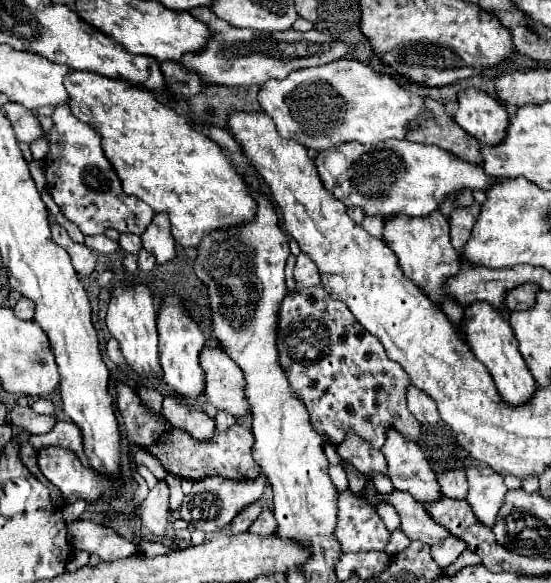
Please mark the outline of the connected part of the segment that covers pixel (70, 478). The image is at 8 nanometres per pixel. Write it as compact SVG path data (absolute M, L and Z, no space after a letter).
M42 448L38 452L38 466L46 480L60 488L66 502L76 502L78 498L94 502L104 490L102 476L84 468L80 458L68 448Z

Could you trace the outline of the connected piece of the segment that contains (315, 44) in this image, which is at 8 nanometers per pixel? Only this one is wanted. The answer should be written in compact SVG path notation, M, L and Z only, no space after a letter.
M202 6L196 10L190 10L196 18L206 22L210 30L214 32L212 42L208 44L208 50L204 54L192 54L192 58L184 58L184 66L196 70L200 76L204 76L204 82L208 84L222 84L222 86L262 86L270 78L284 80L290 72L310 66L322 66L336 62L348 54L348 44L342 40L332 40L328 32L322 30L310 30L310 32L296 32L296 30L284 30L284 32L256 32L248 28L234 28L228 26L224 20L216 18L210 8Z

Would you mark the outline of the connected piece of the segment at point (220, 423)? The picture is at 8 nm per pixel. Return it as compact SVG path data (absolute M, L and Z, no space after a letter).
M218 412L214 420L216 420L216 430L228 430L228 426L232 428L236 424L236 418L228 412Z

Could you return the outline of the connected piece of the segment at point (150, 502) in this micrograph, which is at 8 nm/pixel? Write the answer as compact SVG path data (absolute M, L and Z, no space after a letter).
M158 480L158 484L150 490L146 500L138 506L136 514L142 518L142 524L154 532L164 534L168 526L168 486L164 480Z

